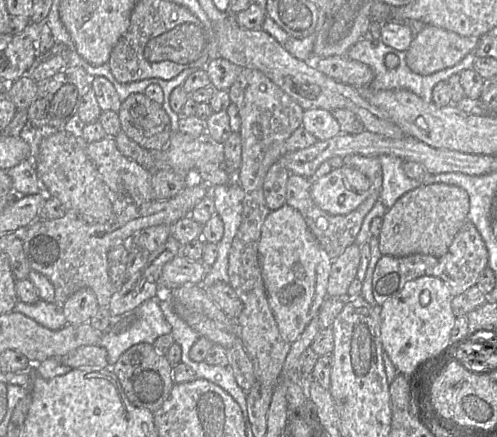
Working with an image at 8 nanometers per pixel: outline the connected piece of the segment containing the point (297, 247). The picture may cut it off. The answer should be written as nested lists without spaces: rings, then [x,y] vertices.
[[[288,204],[270,211],[267,215],[261,229],[258,255],[268,304],[278,331],[285,342],[292,344],[317,315],[327,297],[327,284],[333,261],[313,236],[300,212]]]

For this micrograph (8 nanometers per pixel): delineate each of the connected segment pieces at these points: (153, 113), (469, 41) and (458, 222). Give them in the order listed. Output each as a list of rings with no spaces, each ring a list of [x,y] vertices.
[[[144,93],[128,96],[117,112],[121,131],[149,151],[161,151],[172,135],[171,120],[162,105]]]
[[[433,25],[421,26],[406,53],[406,63],[415,73],[429,75],[452,67],[477,48],[479,38],[464,37]]]
[[[444,183],[419,186],[400,197],[385,213],[379,236],[380,252],[383,256],[424,254],[440,258],[468,221],[469,210],[469,195],[459,186]]]

